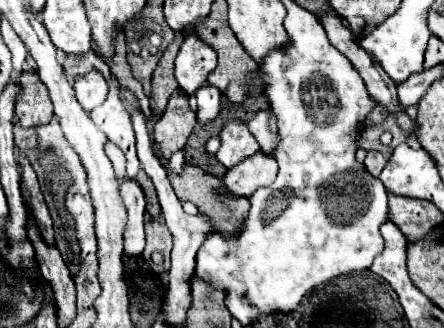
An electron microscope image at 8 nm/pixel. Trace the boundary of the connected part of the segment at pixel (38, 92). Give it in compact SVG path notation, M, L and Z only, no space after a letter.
M22 74L22 96L16 100L16 116L20 116L22 128L44 126L52 120L52 102L48 98L48 90L40 82L36 74Z

